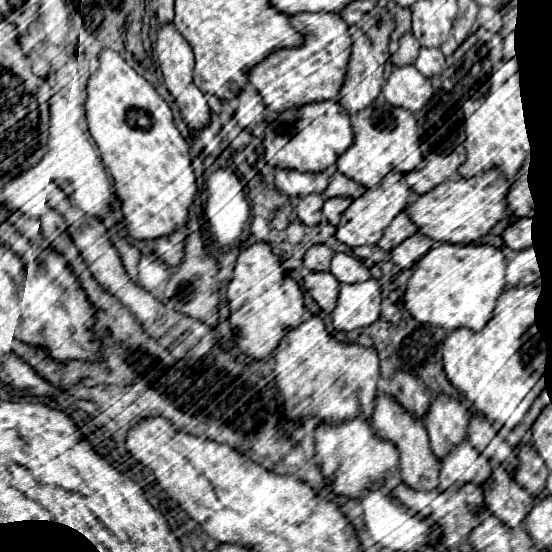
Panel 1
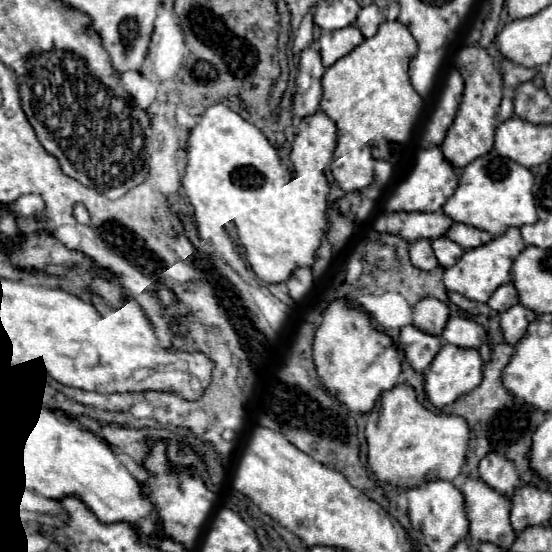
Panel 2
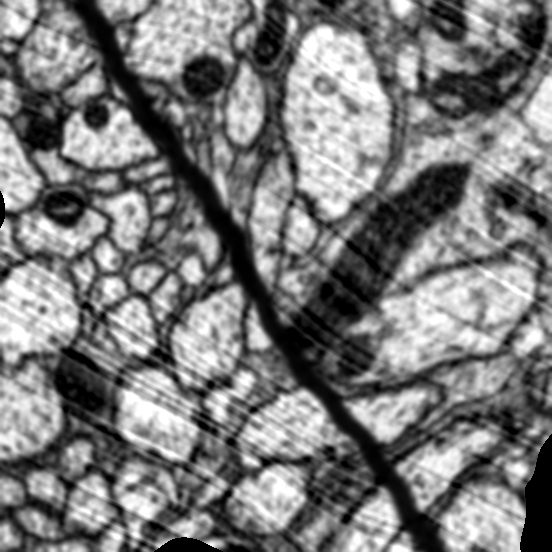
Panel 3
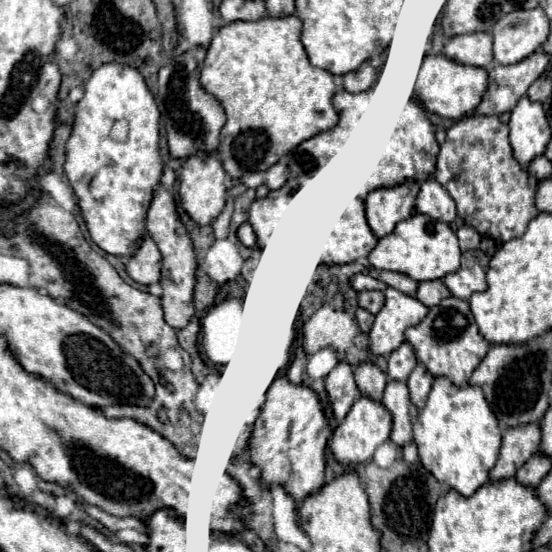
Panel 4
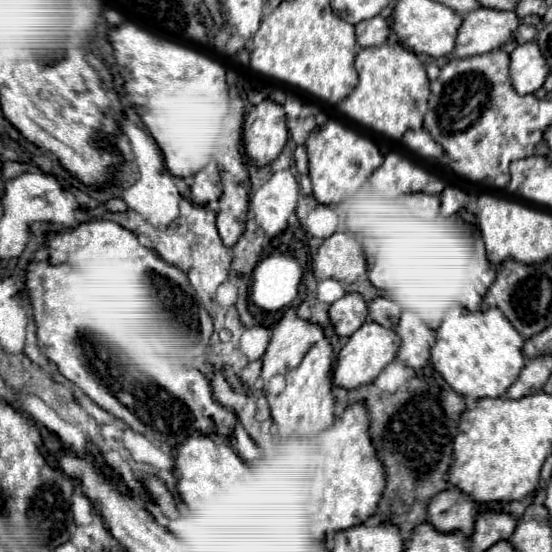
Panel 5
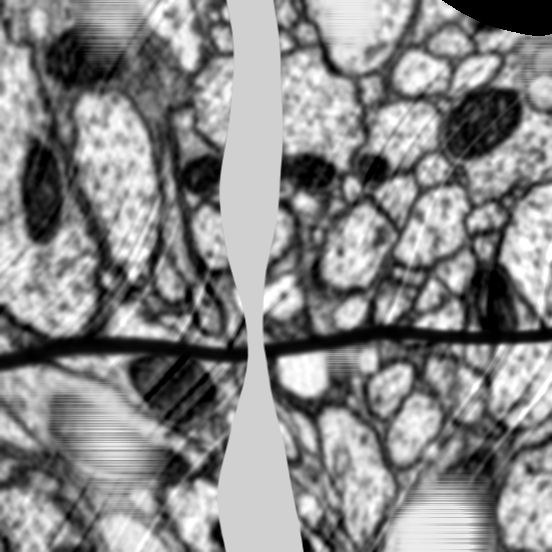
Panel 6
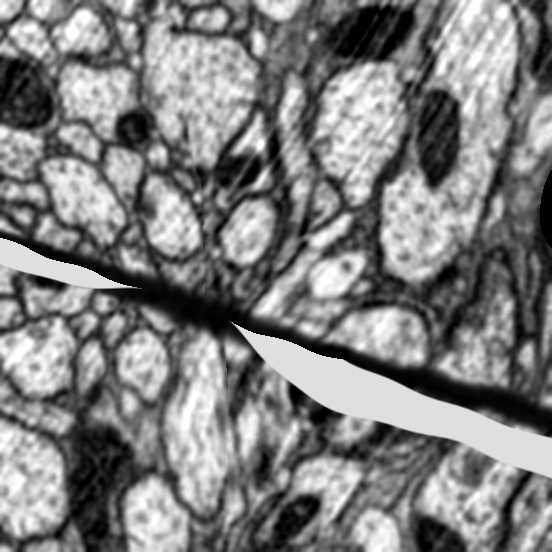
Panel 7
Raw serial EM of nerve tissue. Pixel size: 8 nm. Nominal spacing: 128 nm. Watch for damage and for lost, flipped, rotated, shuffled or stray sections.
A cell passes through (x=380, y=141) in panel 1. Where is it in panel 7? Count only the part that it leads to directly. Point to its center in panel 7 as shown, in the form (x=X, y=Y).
(x=79, y=191)

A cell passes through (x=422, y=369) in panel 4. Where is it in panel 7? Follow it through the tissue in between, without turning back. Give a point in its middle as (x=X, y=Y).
(x=86, y=324)

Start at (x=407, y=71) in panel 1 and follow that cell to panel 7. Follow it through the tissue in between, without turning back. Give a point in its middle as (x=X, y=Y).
(x=78, y=138)

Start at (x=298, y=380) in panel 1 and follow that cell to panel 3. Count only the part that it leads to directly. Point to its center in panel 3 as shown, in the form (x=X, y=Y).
(x=156, y=417)

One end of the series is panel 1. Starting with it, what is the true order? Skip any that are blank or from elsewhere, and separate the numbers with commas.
1, 2, 3, 4, 5, 6, 7

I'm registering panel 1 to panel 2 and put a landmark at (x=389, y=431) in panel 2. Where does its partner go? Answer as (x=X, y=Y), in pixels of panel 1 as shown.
(x=293, y=390)

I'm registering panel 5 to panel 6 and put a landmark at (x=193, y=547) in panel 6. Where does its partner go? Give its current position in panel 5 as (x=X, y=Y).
(x=181, y=493)

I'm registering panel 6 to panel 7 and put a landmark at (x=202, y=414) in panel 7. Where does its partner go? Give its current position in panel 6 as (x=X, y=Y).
(x=356, y=498)

